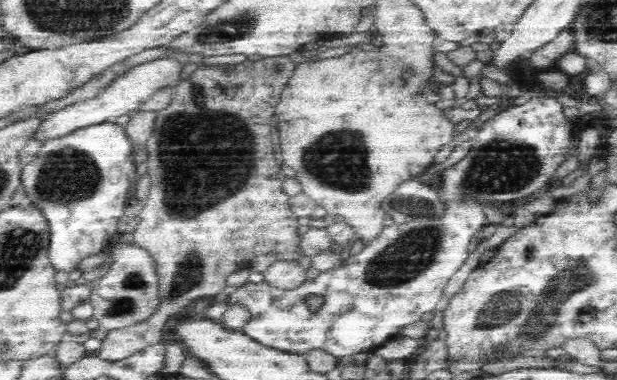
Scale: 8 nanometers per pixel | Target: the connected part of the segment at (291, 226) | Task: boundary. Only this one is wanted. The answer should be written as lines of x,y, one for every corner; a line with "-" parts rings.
288,56
271,57
269,59
261,59
249,61
248,59
240,64
215,66
204,65
199,67
187,79
178,81
174,87
173,98
171,104
161,110
157,114
153,132
146,140
146,147
148,152
148,168
151,187
148,192
149,198
143,199
145,205
143,206
139,216
141,220
132,232
132,242
135,242
139,248
142,248
151,257
152,264
154,265
154,273
156,278
156,305
152,313
145,317
143,320
135,321
133,324
123,325
119,328
109,329
105,338
101,340
101,346
98,350
93,352
102,360
108,362
117,362
127,357
133,356
136,352
157,344
163,340
163,330
165,324
173,318
173,316
181,315
185,306
189,306
189,302
197,300
197,298
205,298
205,296
222,296
223,288
226,286
226,278
232,272
241,269
247,269
248,263
255,256
267,253
279,253
279,259
295,259
301,257
298,252
298,240
301,235
297,233
297,219
295,215
289,210
287,204
287,194
281,192
281,184
285,180
281,168
275,162
275,148
273,148
273,138
269,134
269,122
274,115
274,108
280,97
280,92
283,90
285,84
289,80
295,63

